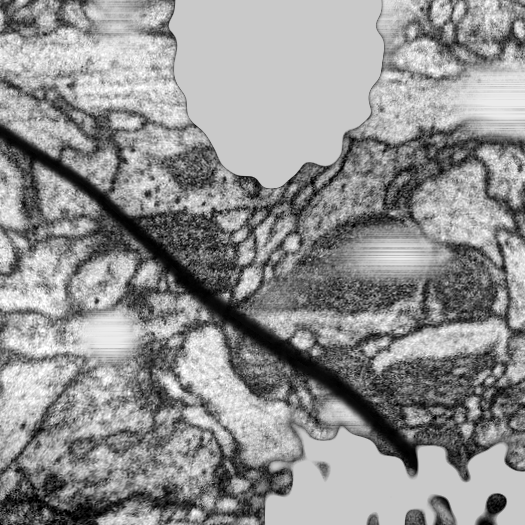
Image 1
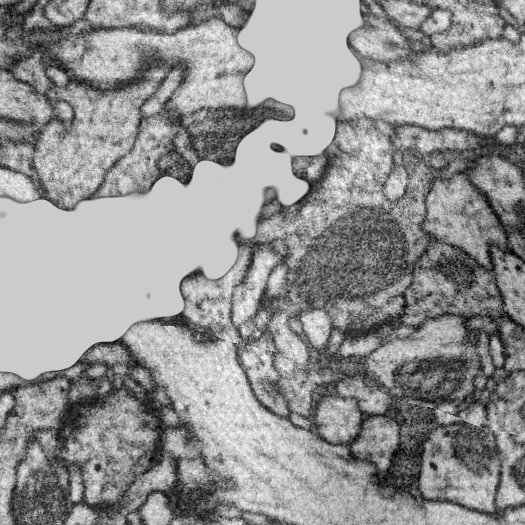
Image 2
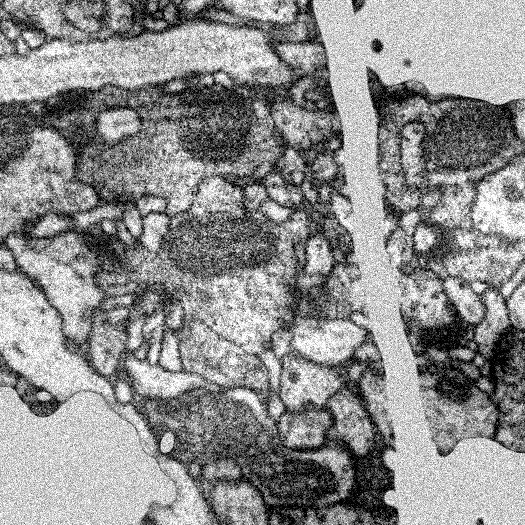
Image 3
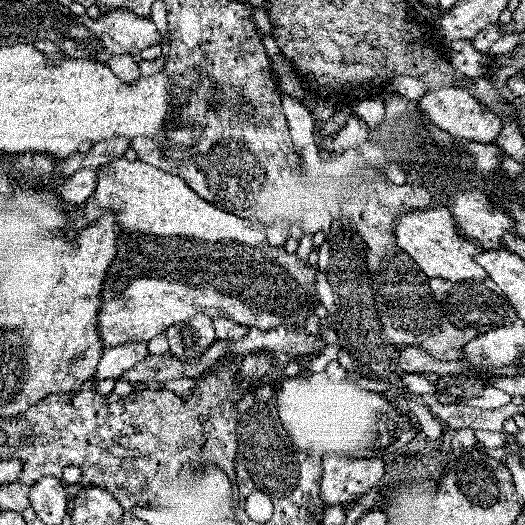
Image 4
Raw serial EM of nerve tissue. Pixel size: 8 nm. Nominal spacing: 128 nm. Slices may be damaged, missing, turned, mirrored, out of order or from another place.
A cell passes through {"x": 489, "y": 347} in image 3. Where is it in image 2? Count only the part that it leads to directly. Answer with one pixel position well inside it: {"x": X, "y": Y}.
{"x": 524, "y": 478}

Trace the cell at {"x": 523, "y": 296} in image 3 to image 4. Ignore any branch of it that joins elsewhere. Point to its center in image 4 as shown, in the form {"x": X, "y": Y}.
{"x": 517, "y": 279}

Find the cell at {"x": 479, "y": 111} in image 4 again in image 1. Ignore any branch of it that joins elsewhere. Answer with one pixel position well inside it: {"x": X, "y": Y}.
{"x": 424, "y": 55}

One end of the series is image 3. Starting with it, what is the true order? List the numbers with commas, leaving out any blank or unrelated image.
3, 2, 1, 4

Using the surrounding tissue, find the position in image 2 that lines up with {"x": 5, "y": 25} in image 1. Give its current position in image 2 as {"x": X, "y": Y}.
{"x": 5, "y": 21}

